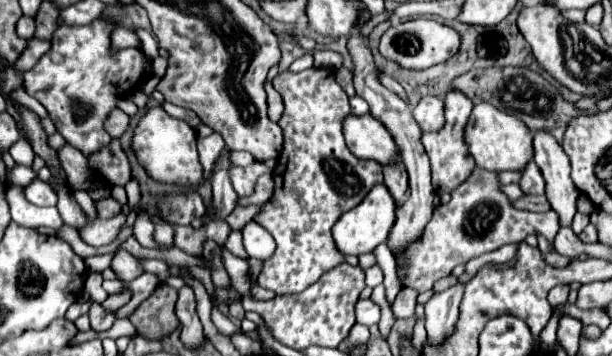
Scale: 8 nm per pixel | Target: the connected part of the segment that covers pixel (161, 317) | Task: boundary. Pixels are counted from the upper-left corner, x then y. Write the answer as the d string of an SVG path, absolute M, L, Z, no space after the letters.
M158 284L154 292L128 316L128 320L138 328L142 338L160 340L178 328L180 320L174 314L174 304L178 298L178 290Z

